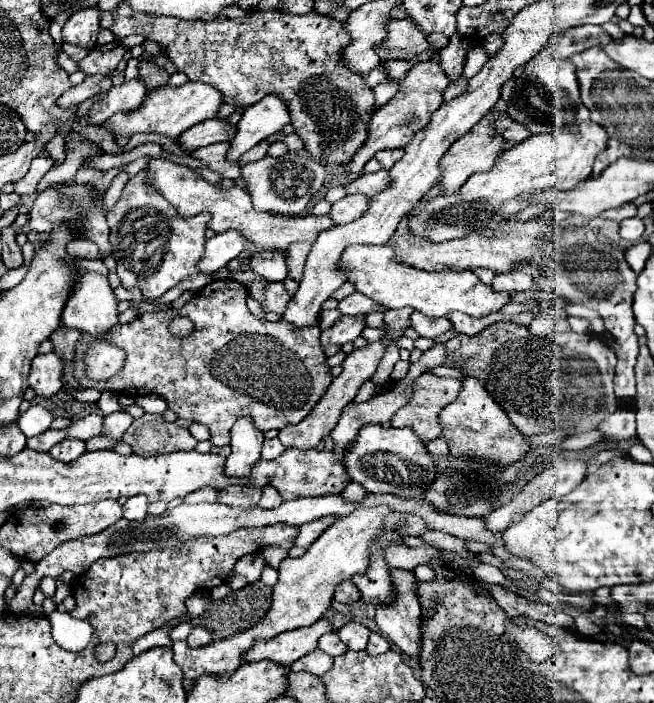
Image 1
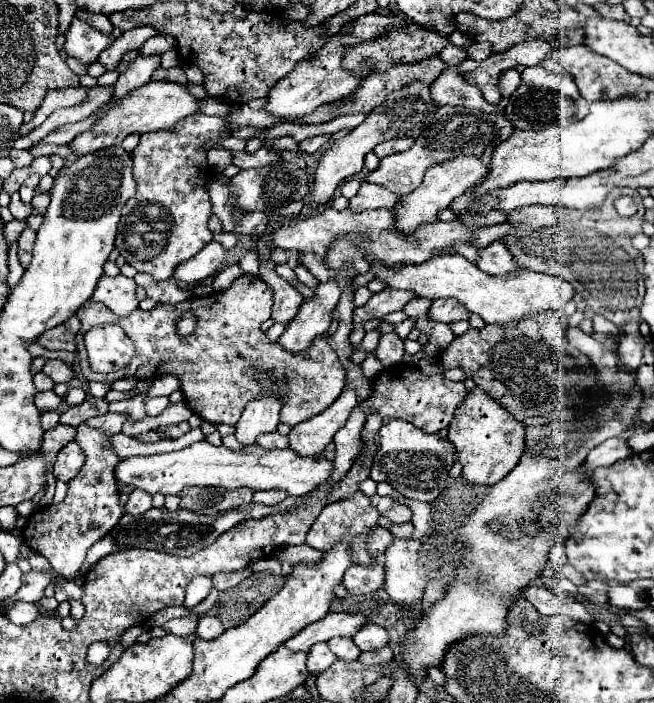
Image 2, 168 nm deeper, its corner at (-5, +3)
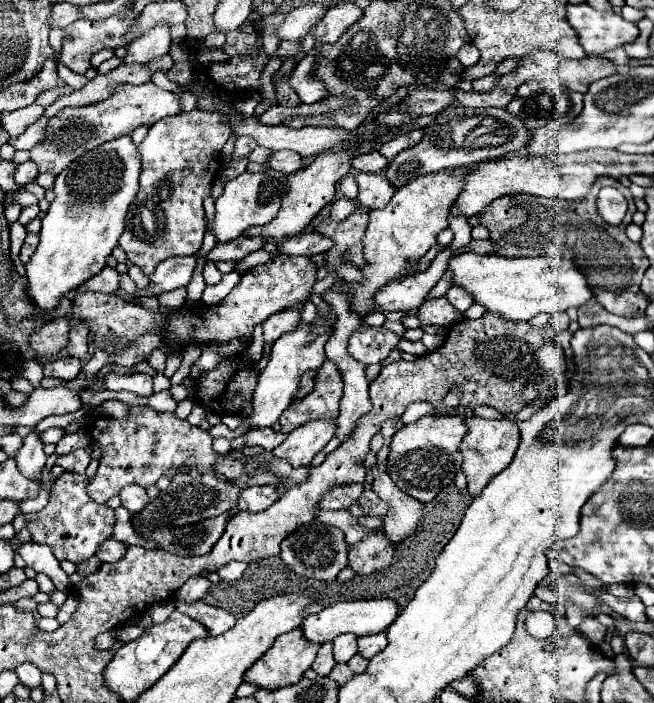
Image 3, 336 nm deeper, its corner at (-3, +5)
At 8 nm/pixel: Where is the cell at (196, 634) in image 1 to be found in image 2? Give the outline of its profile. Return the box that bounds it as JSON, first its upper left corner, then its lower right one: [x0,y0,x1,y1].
[197,614,225,640]

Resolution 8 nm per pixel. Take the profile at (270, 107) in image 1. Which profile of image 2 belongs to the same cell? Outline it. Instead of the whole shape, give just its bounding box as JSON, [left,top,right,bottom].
[265,34,361,120]

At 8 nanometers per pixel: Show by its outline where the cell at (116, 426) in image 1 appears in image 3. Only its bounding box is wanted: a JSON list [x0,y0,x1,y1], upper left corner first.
[25,472,115,564]

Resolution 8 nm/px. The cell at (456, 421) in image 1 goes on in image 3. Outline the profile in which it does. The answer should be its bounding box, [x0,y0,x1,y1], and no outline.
[461,416,519,496]

